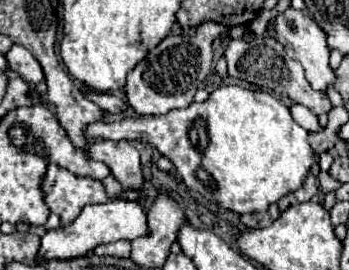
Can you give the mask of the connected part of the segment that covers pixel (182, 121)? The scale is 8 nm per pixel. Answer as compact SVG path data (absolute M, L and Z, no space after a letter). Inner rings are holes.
M222 85L204 103L192 103L186 109L174 109L166 115L90 123L84 129L84 137L92 143L124 139L156 147L176 165L178 177L190 191L238 215L266 211L284 195L300 189L314 165L308 131L292 119L290 109L272 93L238 85ZM200 171L206 171L214 187L208 187L200 179Z

